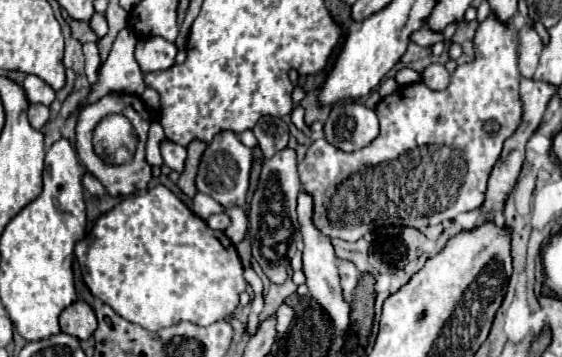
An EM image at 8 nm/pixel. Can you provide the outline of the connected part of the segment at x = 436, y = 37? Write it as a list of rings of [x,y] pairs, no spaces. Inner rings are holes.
[[[422,27],[418,33],[414,33],[412,41],[414,41],[416,45],[422,45],[422,47],[432,47],[432,45],[436,45],[436,43],[444,43],[446,39],[444,39],[444,35],[442,35],[440,31],[434,31],[434,29],[430,29],[430,27]]]

